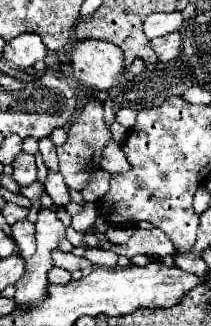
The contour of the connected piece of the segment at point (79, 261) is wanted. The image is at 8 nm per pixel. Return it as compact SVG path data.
M54 252L54 264L56 266L62 266L62 268L66 268L66 270L70 270L70 272L74 272L74 270L92 270L92 262L90 260L86 260L86 258L78 258L78 256L74 256L72 252L70 254L64 254L64 252Z

